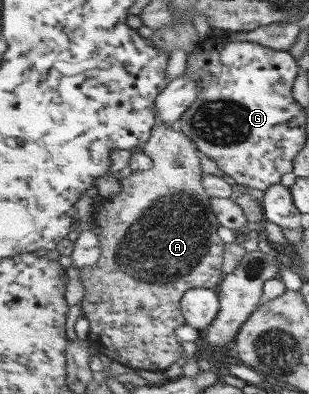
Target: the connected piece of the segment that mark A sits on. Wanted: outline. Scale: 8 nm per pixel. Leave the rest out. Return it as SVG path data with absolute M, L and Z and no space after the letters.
M157 123L154 126L151 138L141 150L154 160L154 167L147 171L135 171L126 179L121 179L122 191L116 197L104 198L96 205L92 205L93 219L97 222L97 226L101 228L99 233L101 258L98 260L97 266L92 265L92 267L84 267L84 269L79 270L79 280L84 290L78 308L83 312L83 316L90 321L90 335L88 335L86 341L90 341L102 354L135 370L168 370L176 362L183 362L188 356L182 346L178 344L180 339L176 335L176 329L187 324L182 308L184 294L191 289L208 288L212 290L214 287L219 287L220 281L223 281L226 274L223 270L226 244L220 240L220 235L218 235L218 227L221 223L211 208L212 197L208 195L207 188L203 184L205 174L203 173L202 154L192 136L186 135L176 127L169 127L165 123Z

